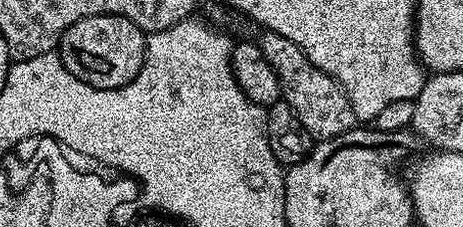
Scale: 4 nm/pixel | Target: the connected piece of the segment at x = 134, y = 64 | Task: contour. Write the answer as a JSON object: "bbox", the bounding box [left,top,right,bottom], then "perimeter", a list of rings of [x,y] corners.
{"bbox":[58,16,146,89],"perimeter":[[[86,16],[59,37],[58,54],[68,71],[94,89],[126,86],[139,74],[146,58],[146,33],[126,16]]]}

